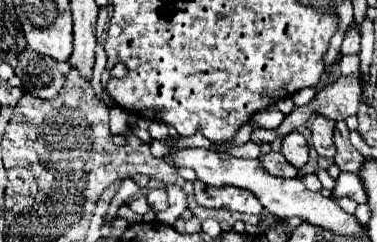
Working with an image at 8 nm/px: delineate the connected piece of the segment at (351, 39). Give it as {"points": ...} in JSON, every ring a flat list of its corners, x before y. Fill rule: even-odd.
{"points":[[352,22,348,34,344,36,344,42,342,42,342,54,358,54,360,52,360,32,356,28,356,24]]}

